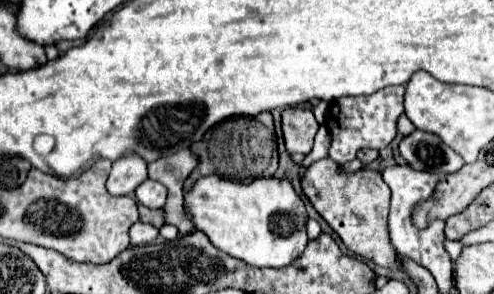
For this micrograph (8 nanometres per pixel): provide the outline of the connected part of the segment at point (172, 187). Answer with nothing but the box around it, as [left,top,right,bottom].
[148,149,196,233]

